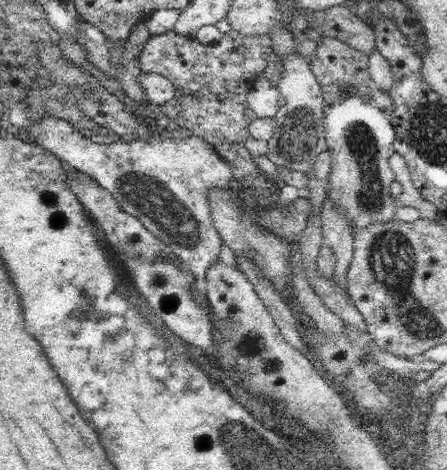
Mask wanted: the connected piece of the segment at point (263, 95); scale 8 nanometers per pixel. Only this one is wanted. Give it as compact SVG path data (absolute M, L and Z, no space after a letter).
M259 74L251 82L249 89L248 107L259 118L274 118L282 104L278 87L273 86L264 74Z

